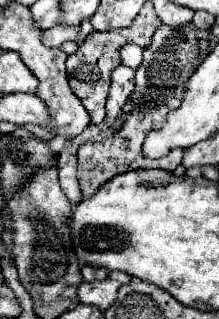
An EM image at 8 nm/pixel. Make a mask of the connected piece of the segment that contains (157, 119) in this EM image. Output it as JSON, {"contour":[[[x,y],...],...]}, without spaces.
{"contour":[[[187,24],[185,28],[181,28],[181,32],[173,32],[171,28],[161,26],[155,36],[151,46],[143,52],[143,62],[135,72],[135,80],[137,80],[137,88],[135,88],[135,106],[129,114],[129,118],[125,120],[125,126],[121,130],[117,130],[113,134],[113,138],[105,138],[101,142],[93,142],[93,144],[83,144],[77,152],[77,180],[81,186],[81,194],[83,198],[93,196],[99,186],[103,186],[107,180],[111,180],[117,174],[123,172],[131,172],[131,170],[139,170],[139,168],[161,168],[167,172],[173,172],[175,166],[181,162],[183,150],[173,150],[169,152],[169,156],[161,158],[161,160],[147,160],[145,156],[141,156],[141,144],[147,136],[147,132],[151,128],[159,128],[165,122],[167,112],[171,112],[173,108],[177,108],[185,84],[189,80],[189,76],[193,74],[195,66],[197,66],[197,56],[199,56],[199,44],[197,44],[197,36],[193,32],[193,26]]]}

